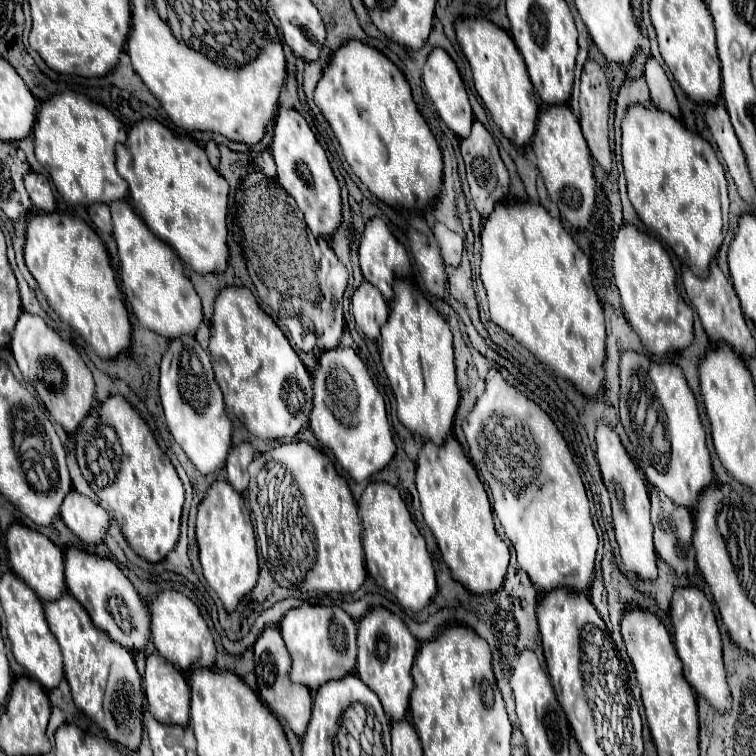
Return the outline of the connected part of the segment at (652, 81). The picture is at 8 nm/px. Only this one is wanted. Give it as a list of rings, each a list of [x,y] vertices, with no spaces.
[[[649,58],[645,64],[645,80],[651,90],[653,106],[671,114],[673,118],[679,118],[679,104],[671,88],[671,82],[655,58]]]

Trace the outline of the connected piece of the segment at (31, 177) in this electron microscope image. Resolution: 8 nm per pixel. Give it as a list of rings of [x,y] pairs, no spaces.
[[[29,172],[25,176],[25,188],[27,188],[27,194],[37,210],[47,212],[47,214],[55,212],[55,196],[53,196],[49,180],[43,174]]]

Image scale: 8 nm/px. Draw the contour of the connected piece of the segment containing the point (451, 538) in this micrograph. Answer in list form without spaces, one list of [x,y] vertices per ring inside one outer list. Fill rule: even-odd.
[[[449,436],[443,446],[425,442],[417,460],[417,492],[421,512],[431,528],[451,576],[473,594],[495,594],[505,582],[509,548],[497,536],[487,492],[461,444]]]

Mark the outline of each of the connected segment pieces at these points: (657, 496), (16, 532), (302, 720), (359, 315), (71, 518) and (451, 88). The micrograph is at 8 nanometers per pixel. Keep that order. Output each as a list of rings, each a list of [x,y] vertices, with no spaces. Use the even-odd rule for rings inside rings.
[[[651,492],[651,520],[655,526],[655,550],[679,576],[695,572],[695,550],[691,548],[693,518],[687,508],[677,508],[661,492]]]
[[[21,524],[9,526],[5,538],[7,538],[11,570],[39,596],[41,602],[57,600],[67,592],[65,574],[63,574],[63,550],[59,546],[55,546],[47,536]]]
[[[269,626],[261,632],[257,638],[255,646],[255,674],[257,674],[257,688],[259,688],[259,698],[269,706],[273,714],[283,718],[289,728],[295,732],[295,736],[303,736],[305,728],[309,724],[311,716],[311,692],[301,686],[301,684],[289,684],[289,652],[285,648],[285,642],[281,640],[281,632],[277,626]]]
[[[363,280],[351,298],[351,306],[353,306],[353,316],[359,330],[367,338],[379,340],[379,328],[385,324],[389,316],[389,306],[381,296],[381,292],[377,292],[373,284]]]
[[[69,492],[61,504],[61,518],[67,528],[85,544],[101,544],[109,528],[109,514],[91,498]]]
[[[433,48],[425,66],[423,66],[423,84],[425,90],[437,110],[437,114],[441,116],[441,120],[459,136],[459,138],[467,138],[471,132],[471,124],[473,124],[473,112],[471,112],[471,104],[467,98],[467,90],[465,84],[459,76],[459,70],[455,66],[455,62],[449,58],[449,54],[443,48]]]

